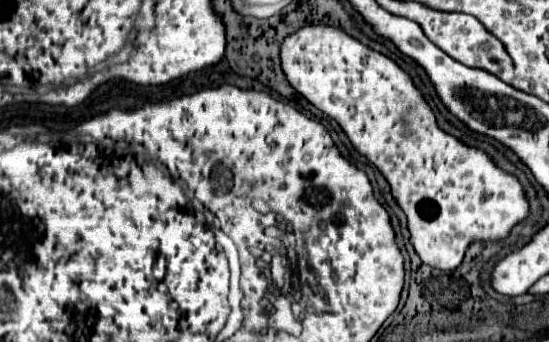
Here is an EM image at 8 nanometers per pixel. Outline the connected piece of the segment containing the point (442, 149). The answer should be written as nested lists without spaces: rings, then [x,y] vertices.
[[[306,24],[302,28],[298,28],[294,34],[288,34],[280,46],[280,66],[282,66],[282,72],[288,80],[288,84],[300,94],[304,96],[314,108],[318,108],[320,112],[324,112],[328,118],[336,120],[338,126],[342,128],[342,132],[348,136],[350,144],[356,148],[356,152],[360,152],[368,162],[372,162],[380,174],[386,178],[386,182],[390,184],[390,192],[392,192],[392,198],[396,200],[396,204],[400,206],[400,210],[406,214],[406,222],[408,222],[408,232],[410,232],[410,244],[414,246],[416,254],[420,256],[420,260],[432,268],[438,268],[438,270],[454,270],[468,246],[472,242],[498,242],[498,240],[504,240],[512,228],[524,220],[528,220],[530,216],[530,200],[526,198],[526,192],[522,188],[522,184],[518,182],[518,178],[506,170],[502,170],[494,158],[484,152],[482,148],[476,148],[476,146],[466,146],[462,140],[458,140],[456,136],[444,132],[438,124],[436,124],[436,118],[434,118],[434,112],[430,108],[430,104],[424,100],[424,96],[420,94],[420,90],[414,86],[412,78],[394,62],[390,60],[388,56],[364,46],[360,40],[352,38],[350,34],[346,34],[340,26],[330,26],[330,24]]]

